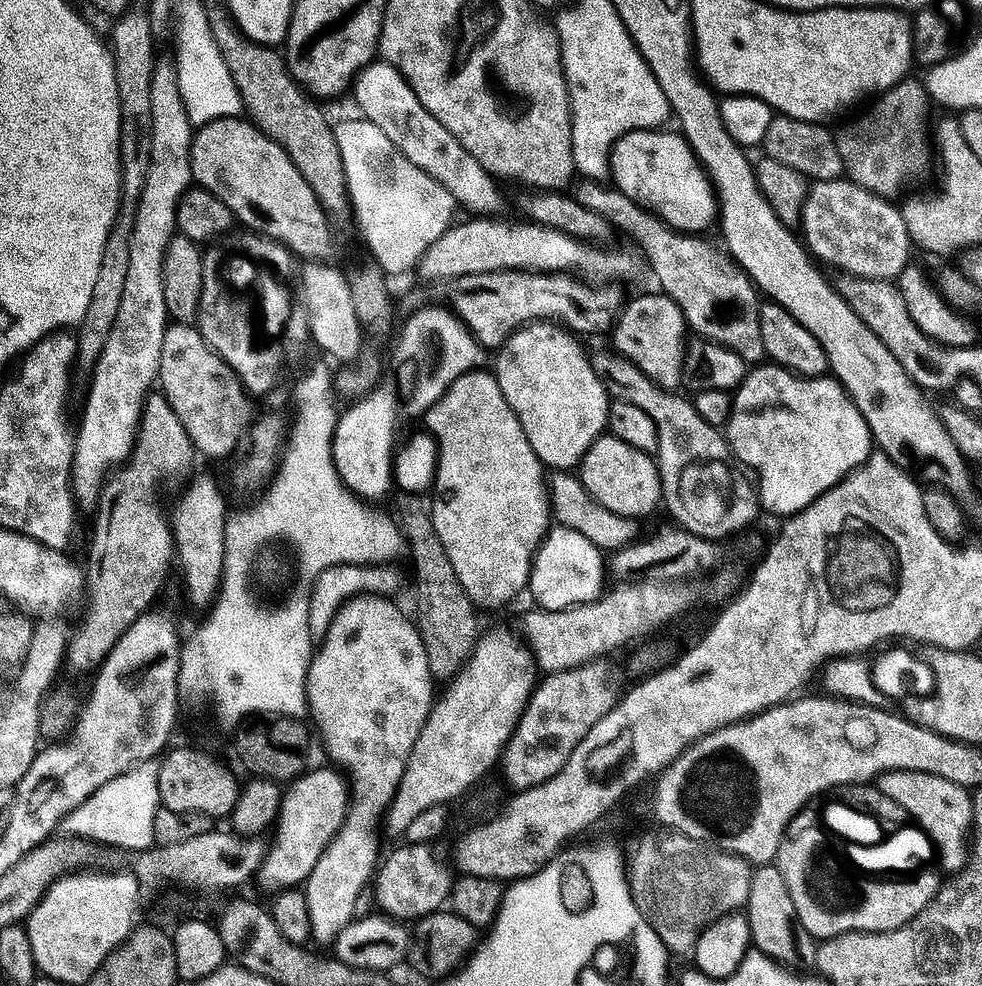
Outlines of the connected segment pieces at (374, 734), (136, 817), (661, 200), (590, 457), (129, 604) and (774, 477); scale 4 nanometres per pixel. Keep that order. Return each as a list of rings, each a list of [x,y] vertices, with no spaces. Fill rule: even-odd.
[[[360,595],[345,600],[329,626],[324,643],[315,649],[312,663],[308,665],[307,715],[312,716],[314,728],[316,723],[320,740],[333,760],[331,763],[342,770],[350,781],[350,807],[346,822],[333,838],[332,845],[322,854],[318,866],[314,866],[306,885],[312,923],[311,939],[327,946],[333,945],[342,929],[357,919],[356,907],[361,896],[365,895],[367,888],[364,887],[373,883],[381,859],[376,827],[379,824],[381,827],[382,817],[392,807],[392,799],[408,769],[408,759],[438,696],[438,692],[432,689],[434,679],[420,629],[411,619],[408,621],[392,602],[381,595]]]
[[[155,763],[143,764],[122,778],[110,782],[94,798],[90,798],[74,814],[64,819],[62,832],[68,838],[85,838],[90,842],[126,848],[129,853],[149,852],[157,847],[154,838],[154,818],[162,807],[159,786],[160,770]]]
[[[679,131],[627,132],[612,148],[610,180],[617,192],[660,217],[681,234],[704,234],[718,220],[718,197],[704,165]]]
[[[605,434],[594,442],[578,469],[578,477],[597,503],[626,519],[639,521],[656,507],[661,507],[664,485],[660,483],[657,461],[649,453],[635,449],[611,434]]]
[[[153,393],[145,400],[135,450],[124,465],[108,479],[96,507],[96,524],[90,548],[90,562],[86,567],[86,614],[69,639],[65,652],[65,667],[76,674],[95,673],[114,650],[114,646],[128,632],[137,619],[149,611],[159,594],[174,562],[175,533],[166,512],[158,504],[158,477],[178,476],[186,473],[196,459],[192,439],[186,434],[181,420],[173,412],[169,402],[161,393]]]
[[[756,366],[745,375],[744,383],[734,393],[732,417],[726,429],[726,439],[729,446],[732,447],[733,456],[754,477],[755,483],[758,485],[761,505],[767,511],[769,508],[774,515],[780,516],[779,518],[791,518],[797,516],[799,512],[805,512],[819,496],[825,496],[845,476],[852,475],[857,468],[867,464],[869,456],[873,455],[874,452],[872,431],[868,429],[866,418],[862,418],[858,406],[852,400],[852,395],[840,385],[839,380],[835,378],[805,378],[797,376],[795,372],[789,372],[787,368],[779,366]]]

